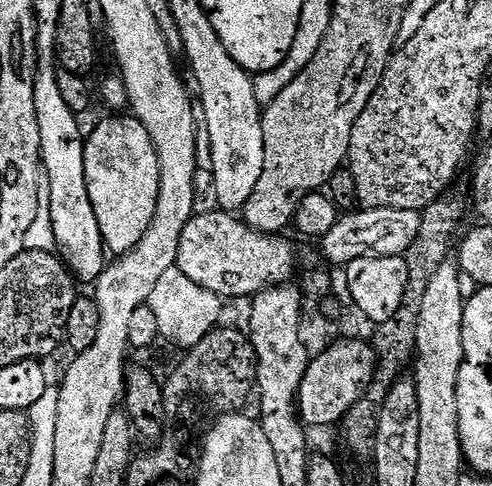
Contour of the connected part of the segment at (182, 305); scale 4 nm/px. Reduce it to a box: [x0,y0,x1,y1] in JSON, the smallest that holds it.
[148,266,223,350]

